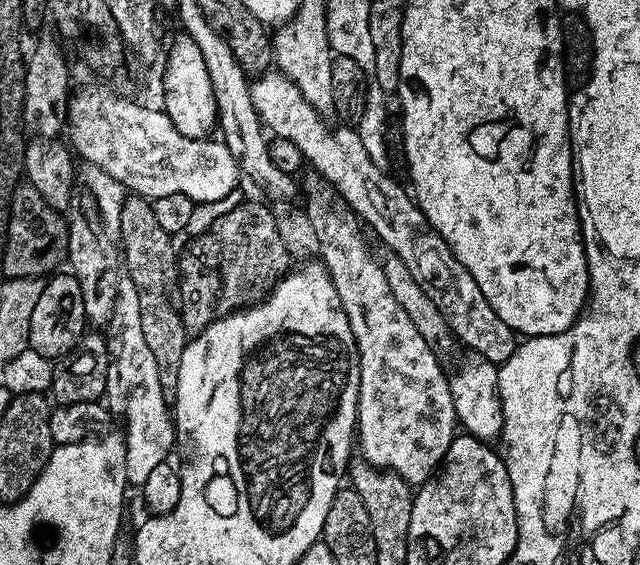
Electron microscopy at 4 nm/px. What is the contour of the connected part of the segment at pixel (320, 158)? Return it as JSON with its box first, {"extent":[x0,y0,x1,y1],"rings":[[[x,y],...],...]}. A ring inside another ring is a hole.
{"extent":[249,69,517,365],"rings":[[[270,69],[262,72],[252,80],[249,86],[249,95],[253,107],[261,120],[264,128],[276,138],[294,142],[303,153],[306,164],[313,167],[324,182],[327,182],[336,194],[344,201],[375,231],[380,241],[387,245],[392,254],[397,255],[401,261],[411,269],[411,277],[431,297],[435,309],[443,313],[449,330],[453,337],[459,342],[469,346],[469,349],[476,355],[487,358],[487,361],[498,365],[505,363],[512,357],[517,344],[516,332],[513,332],[502,319],[491,309],[487,297],[483,297],[483,289],[475,285],[475,277],[467,273],[467,269],[451,253],[447,241],[439,237],[437,230],[430,223],[427,223],[425,214],[417,206],[417,202],[405,190],[383,170],[380,164],[374,162],[363,146],[362,138],[359,137],[356,128],[349,125],[339,125],[333,132],[325,123],[326,118],[310,105],[299,91],[299,87],[291,82],[285,74],[277,69]]]}

